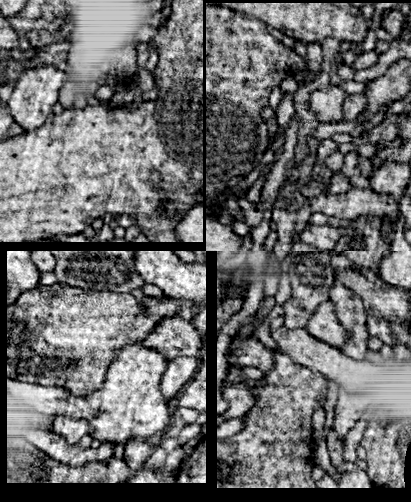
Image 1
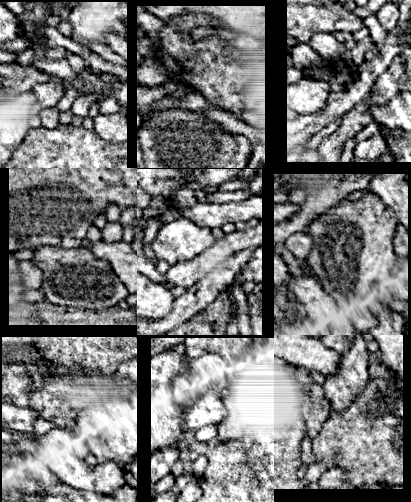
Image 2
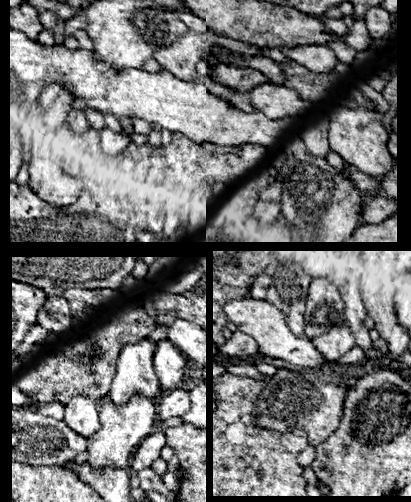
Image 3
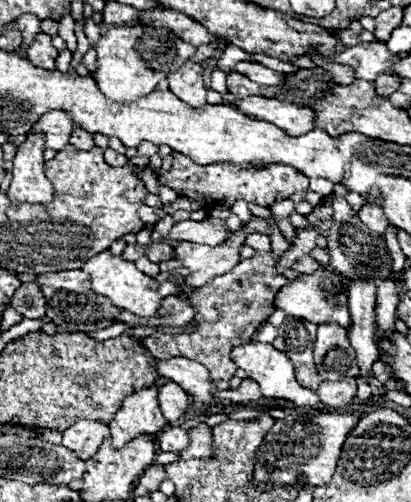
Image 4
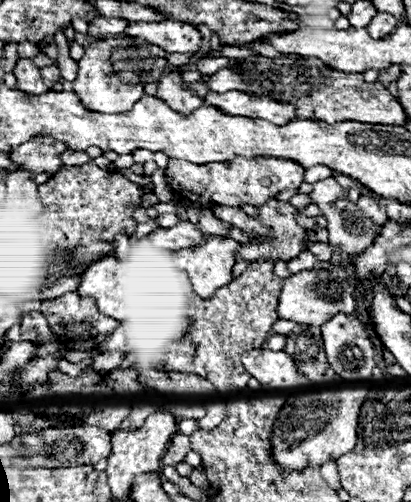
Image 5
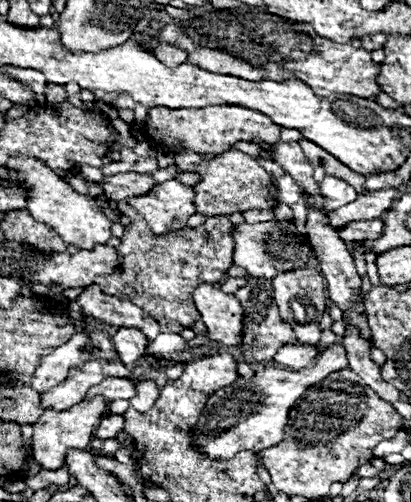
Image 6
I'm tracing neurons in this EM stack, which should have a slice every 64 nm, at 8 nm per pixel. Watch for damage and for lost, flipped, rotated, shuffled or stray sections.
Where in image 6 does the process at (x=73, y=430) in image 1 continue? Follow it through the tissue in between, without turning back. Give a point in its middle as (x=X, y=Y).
(x=54, y=369)

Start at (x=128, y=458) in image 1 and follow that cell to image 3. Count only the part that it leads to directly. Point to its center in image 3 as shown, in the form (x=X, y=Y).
(x=150, y=450)

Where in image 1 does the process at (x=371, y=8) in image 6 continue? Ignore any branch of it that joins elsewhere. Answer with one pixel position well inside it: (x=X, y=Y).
(x=393, y=22)

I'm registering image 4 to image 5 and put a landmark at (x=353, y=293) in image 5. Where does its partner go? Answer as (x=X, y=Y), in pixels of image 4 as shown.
(x=346, y=299)

